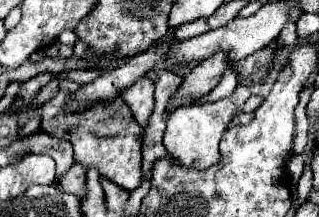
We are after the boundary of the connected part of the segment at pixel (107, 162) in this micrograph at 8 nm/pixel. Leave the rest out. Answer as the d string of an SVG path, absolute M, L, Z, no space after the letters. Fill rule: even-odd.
M122 99L114 101L114 105L94 105L94 109L86 109L82 113L50 113L48 105L40 109L28 109L28 105L18 111L18 123L20 127L30 119L34 113L42 115L42 129L46 133L52 133L56 137L66 137L72 141L74 147L74 159L82 161L86 167L94 165L100 175L108 177L110 181L118 183L120 187L134 191L142 183L142 129L134 121L130 107Z

